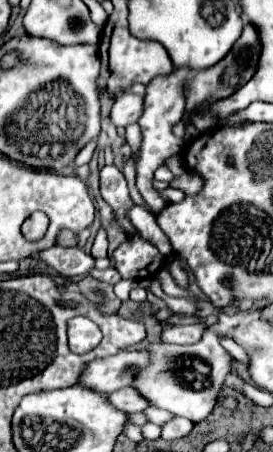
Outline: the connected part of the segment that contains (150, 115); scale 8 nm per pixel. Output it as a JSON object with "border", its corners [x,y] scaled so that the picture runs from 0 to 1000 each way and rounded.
{"border":[[[663,150],[641,155],[626,168],[612,173],[575,173],[560,177],[560,186],[538,190],[538,208],[531,208],[531,230],[524,230],[524,252],[509,257],[502,274],[516,283],[516,323],[495,341],[495,407],[502,420],[516,425],[516,434],[568,473],[582,473],[604,460],[604,442],[590,438],[582,420],[560,412],[560,381],[597,363],[604,350],[656,341],[670,314],[656,305],[641,305],[634,296],[634,279],[663,265],[670,257],[670,181],[692,177],[692,155]]]}

